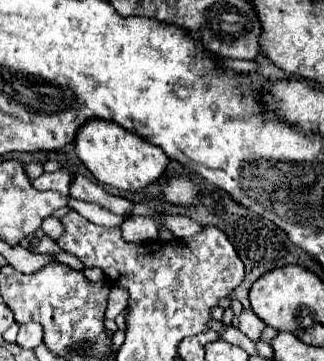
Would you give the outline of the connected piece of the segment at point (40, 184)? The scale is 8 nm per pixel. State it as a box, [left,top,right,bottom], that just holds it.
[33,168,73,196]

